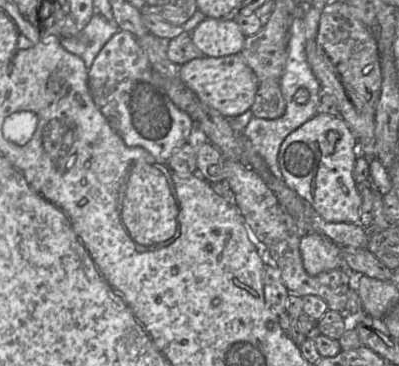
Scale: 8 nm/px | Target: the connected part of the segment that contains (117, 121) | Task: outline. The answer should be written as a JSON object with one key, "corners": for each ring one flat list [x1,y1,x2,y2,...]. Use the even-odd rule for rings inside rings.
{"corners":[[118,30,103,46,88,71,89,89,93,100,106,117,113,129,120,135,128,147,142,147,159,163,168,160,181,146,191,142,196,136,196,124,191,117,180,110,155,82,153,70,137,38,128,31]]}

